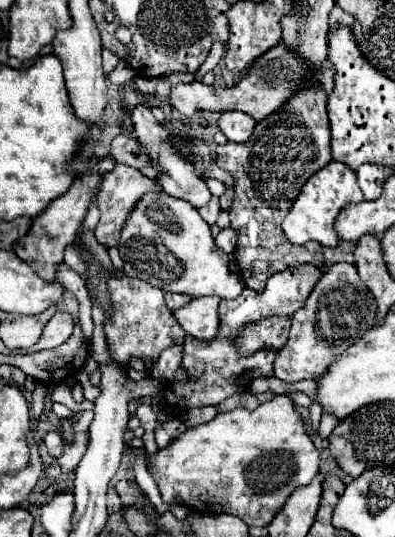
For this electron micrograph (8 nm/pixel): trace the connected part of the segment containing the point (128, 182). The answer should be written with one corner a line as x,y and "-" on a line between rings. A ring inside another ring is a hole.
116,165
110,173
104,173
102,177
102,185
100,185
100,191
96,195
96,203
98,203
98,209
100,209
100,221
94,229
94,235
98,239
98,243
102,243
106,249
110,247
116,247
118,241
120,241
120,229
124,225
124,217
128,217
128,211
134,209
136,201
140,201
140,197
148,191
158,191
160,185
154,181
154,179
148,179
144,177
140,171
128,167
128,165

